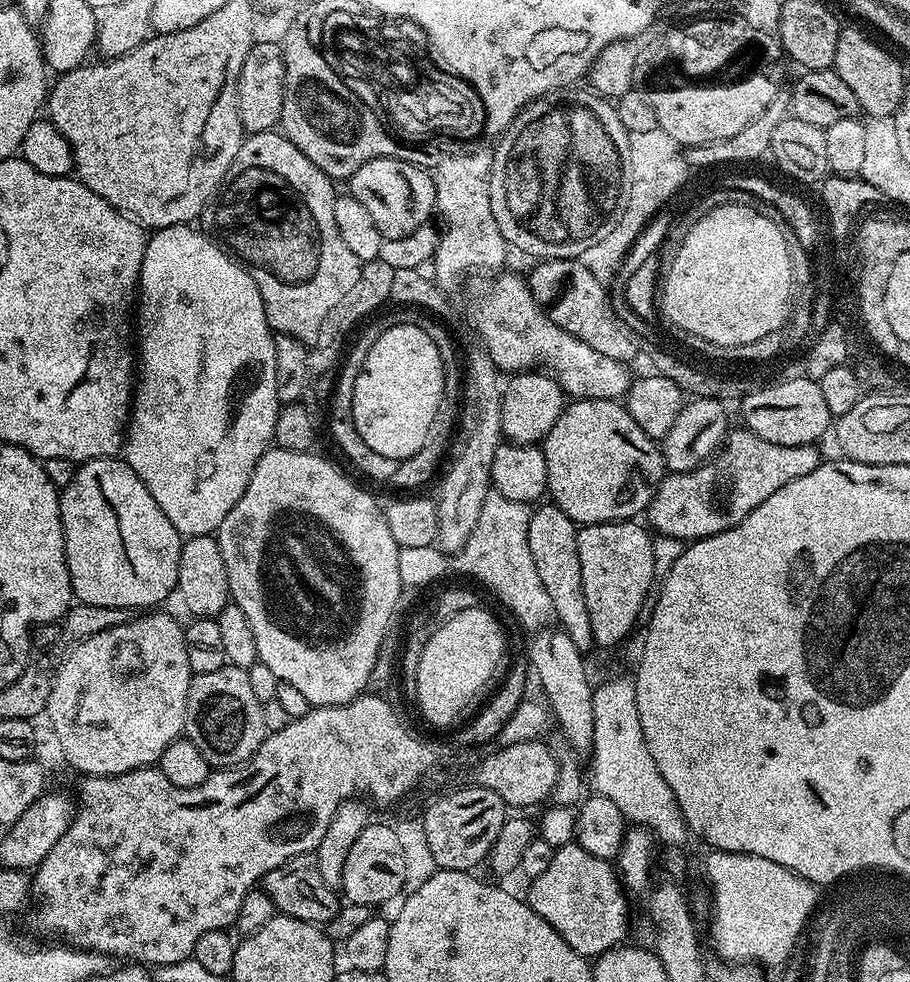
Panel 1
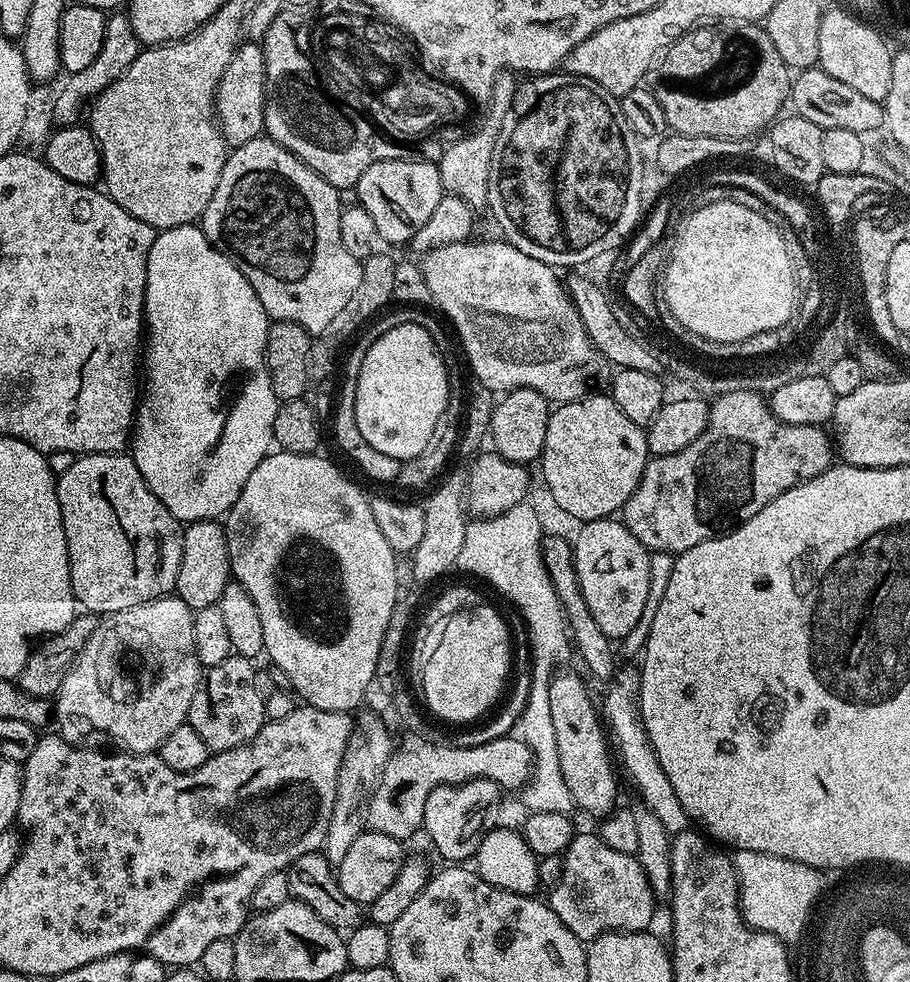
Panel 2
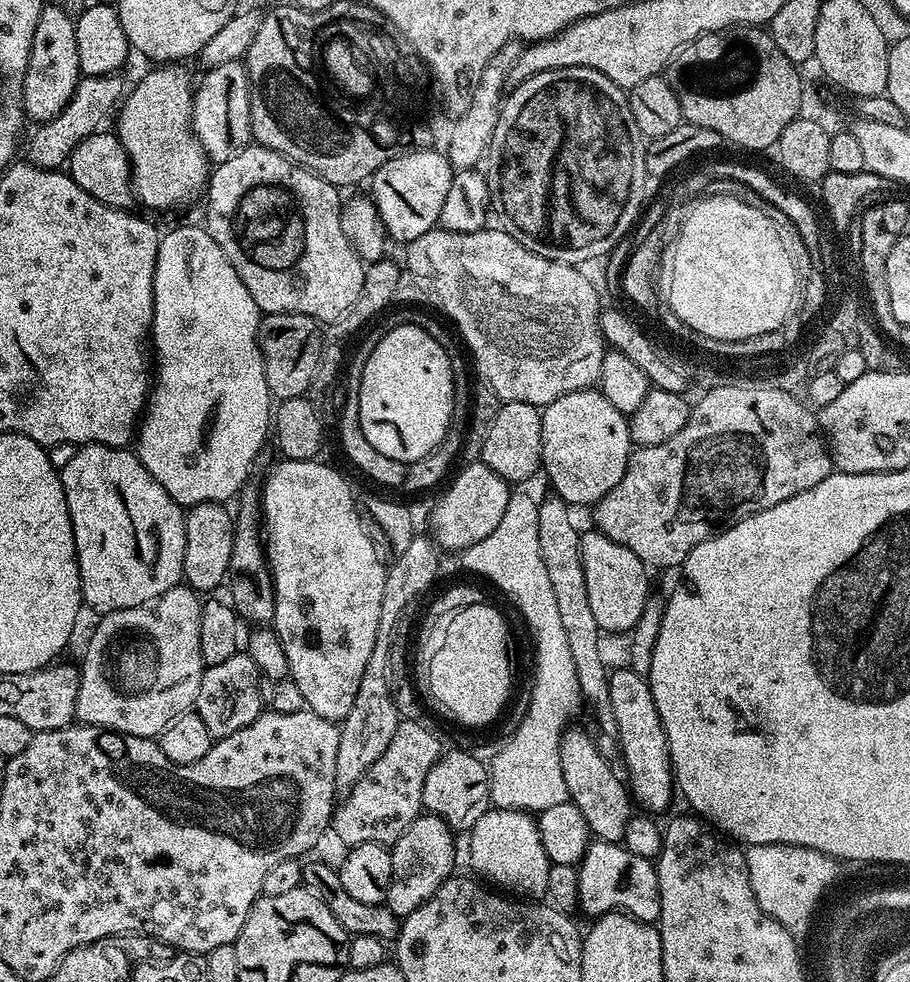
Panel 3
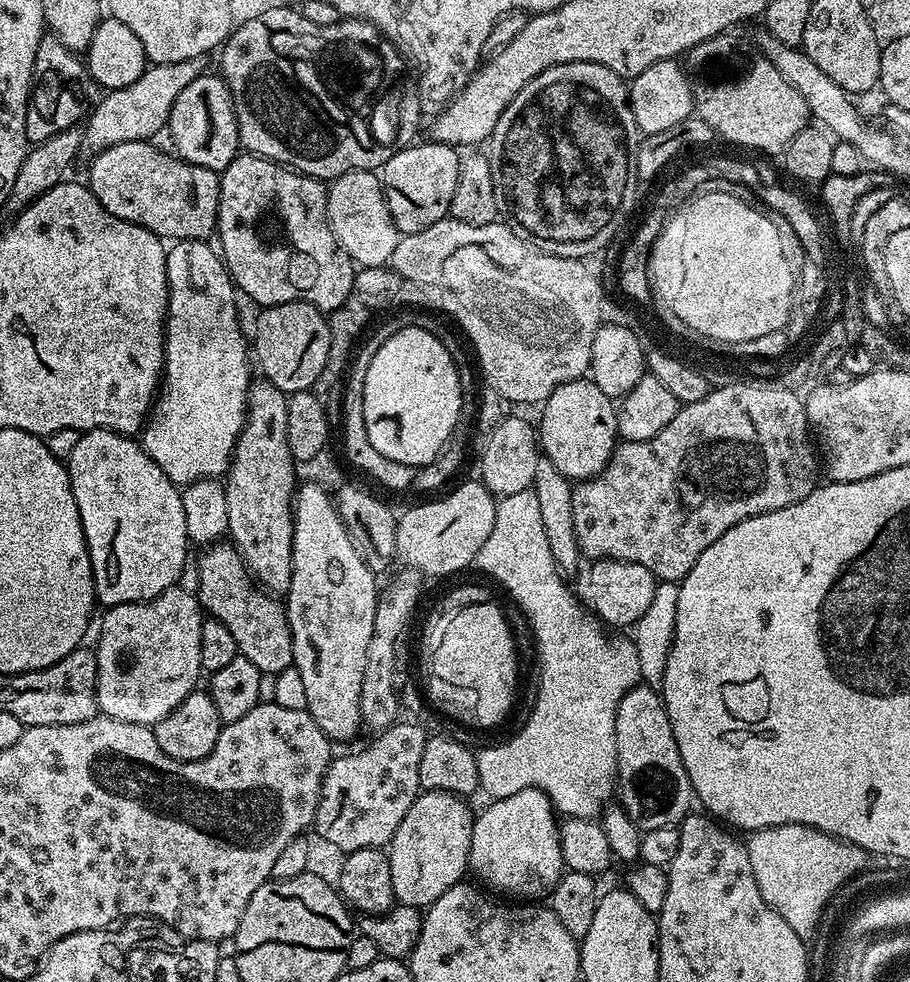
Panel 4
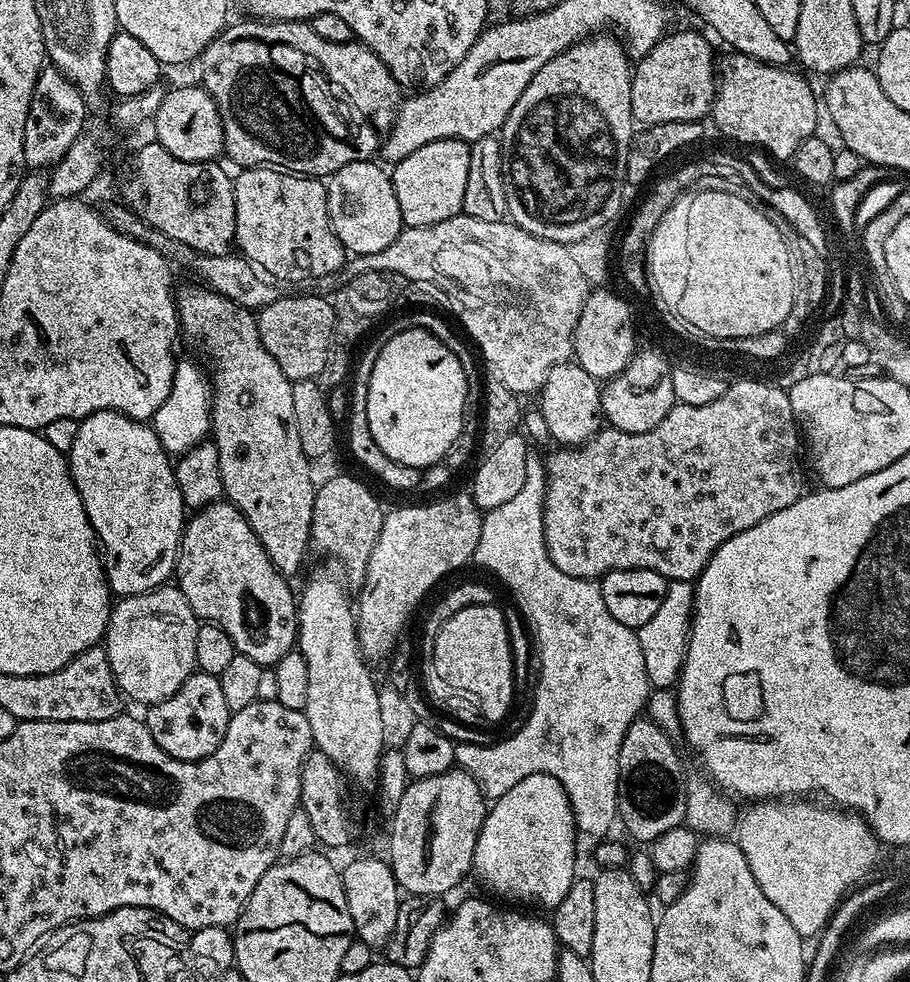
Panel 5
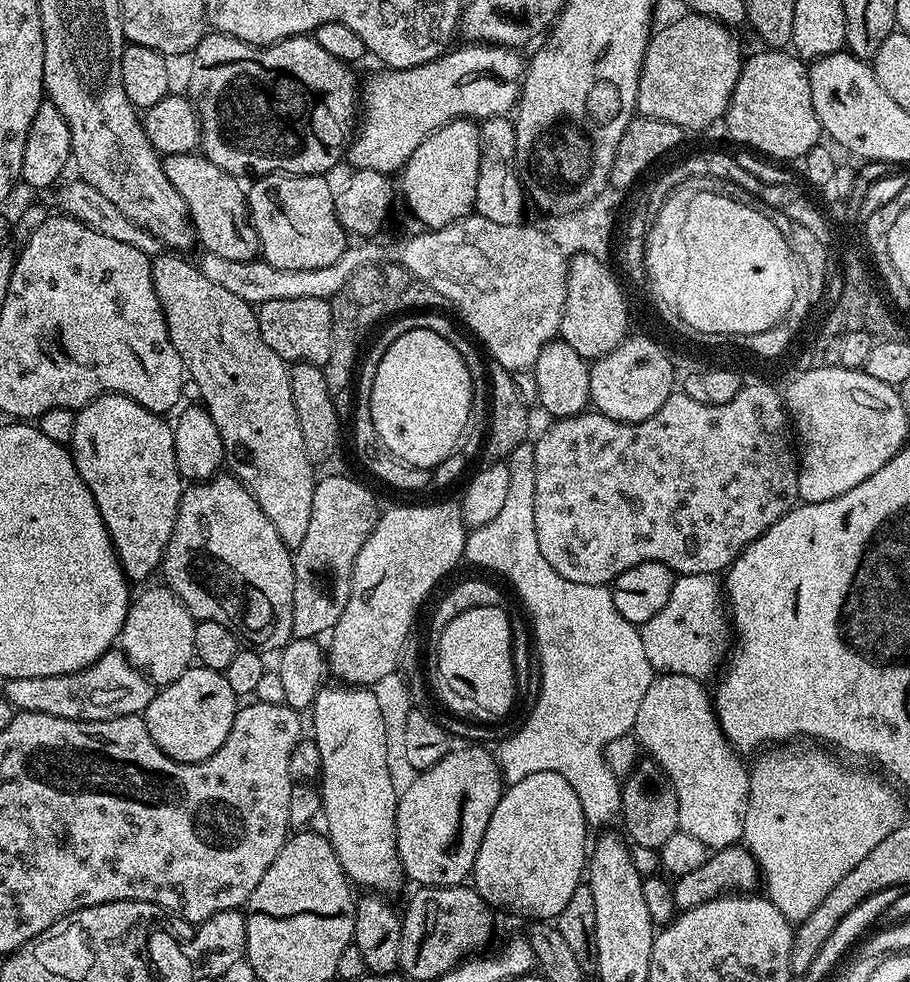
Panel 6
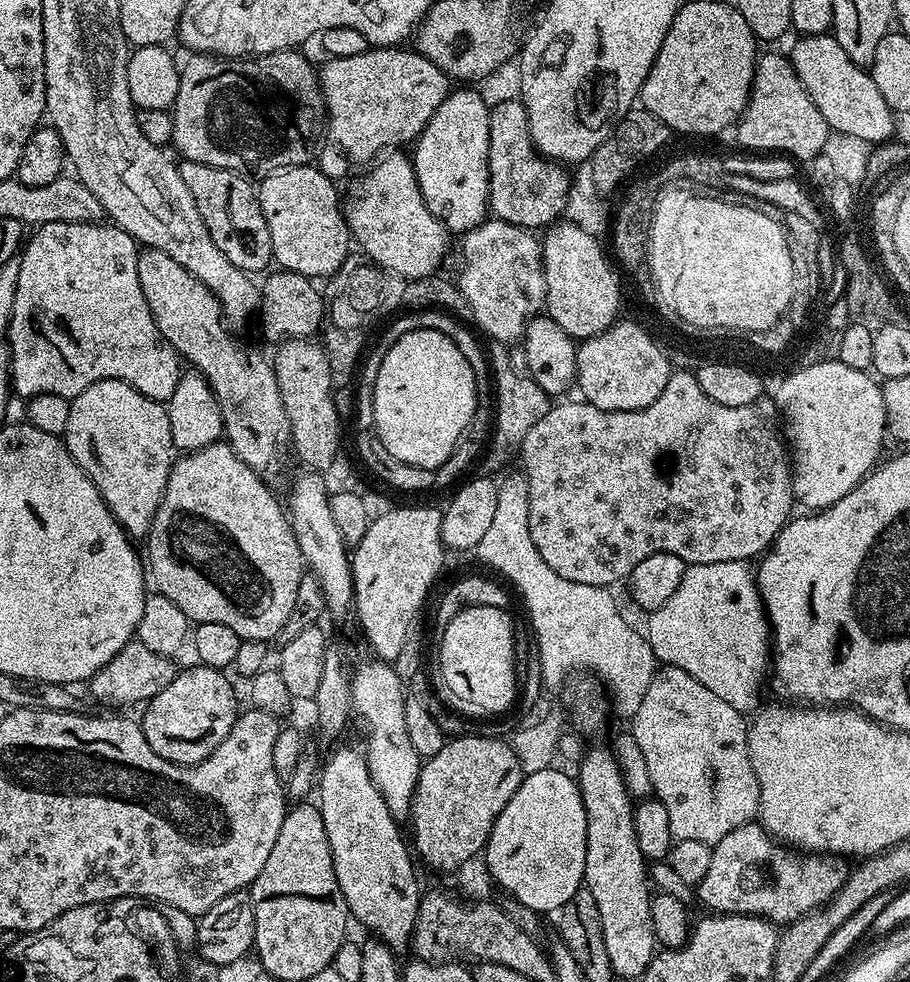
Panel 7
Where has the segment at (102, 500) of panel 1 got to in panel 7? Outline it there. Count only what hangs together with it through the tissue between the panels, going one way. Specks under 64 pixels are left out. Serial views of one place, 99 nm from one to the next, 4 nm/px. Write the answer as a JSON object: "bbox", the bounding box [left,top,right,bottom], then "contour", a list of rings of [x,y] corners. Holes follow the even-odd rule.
{"bbox":[62,380,174,537],"contour":[[[99,380],[86,386],[82,394],[72,397],[70,419],[66,421],[62,439],[74,462],[78,462],[78,466],[82,466],[82,470],[94,482],[94,486],[98,486],[98,494],[102,494],[106,506],[129,537],[147,537],[164,497],[168,475],[174,463],[167,407],[159,400],[146,398],[146,394],[134,390],[134,386],[121,380]]]}

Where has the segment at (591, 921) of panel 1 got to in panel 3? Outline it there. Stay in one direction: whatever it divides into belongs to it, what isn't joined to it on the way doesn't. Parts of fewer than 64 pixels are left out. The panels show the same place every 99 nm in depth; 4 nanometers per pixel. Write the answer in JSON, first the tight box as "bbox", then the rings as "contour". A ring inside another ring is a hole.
{"bbox":[578,839,660,925],"contour":[[[593,839],[581,858],[578,874],[579,911],[584,911],[588,918],[604,916],[613,910],[624,912],[640,920],[643,924],[655,925],[660,919],[660,891],[658,874],[653,861],[638,858],[630,854],[623,843],[611,844],[605,840]]]}

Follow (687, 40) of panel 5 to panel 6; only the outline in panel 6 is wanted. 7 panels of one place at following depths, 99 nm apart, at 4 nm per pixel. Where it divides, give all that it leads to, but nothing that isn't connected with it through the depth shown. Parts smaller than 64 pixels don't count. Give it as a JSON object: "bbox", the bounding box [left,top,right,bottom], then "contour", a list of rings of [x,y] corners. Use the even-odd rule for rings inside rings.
{"bbox":[636,15,740,130],"contour":[[[683,15],[670,21],[665,28],[657,27],[653,31],[640,71],[636,112],[662,122],[674,122],[674,126],[685,130],[708,128],[715,120],[725,119],[732,91],[740,77],[740,44],[729,25],[719,24],[709,16]]]}

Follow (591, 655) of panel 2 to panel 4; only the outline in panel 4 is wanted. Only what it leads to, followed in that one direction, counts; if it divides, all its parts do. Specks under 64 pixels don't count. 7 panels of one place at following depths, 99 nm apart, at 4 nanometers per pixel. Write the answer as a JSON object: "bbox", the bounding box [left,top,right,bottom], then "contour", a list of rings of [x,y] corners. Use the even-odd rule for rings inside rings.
{"bbox":[614,682,694,833],"contour":[[[643,682],[631,688],[622,702],[618,702],[614,734],[618,803],[626,810],[630,822],[634,822],[641,833],[679,825],[689,815],[691,808],[688,807],[694,804],[694,793],[686,766],[682,766],[682,754],[678,754],[678,742],[674,742],[674,730],[664,709],[663,695]]]}

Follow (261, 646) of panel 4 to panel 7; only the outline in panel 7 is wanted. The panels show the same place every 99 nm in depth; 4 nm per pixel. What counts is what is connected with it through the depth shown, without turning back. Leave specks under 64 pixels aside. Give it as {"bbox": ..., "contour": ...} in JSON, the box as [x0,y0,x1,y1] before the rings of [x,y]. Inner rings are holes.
{"bbox":[146,442,306,642],"contour":[[[227,442],[214,443],[205,448],[204,451],[195,454],[181,455],[173,463],[166,482],[164,497],[156,511],[152,529],[149,530],[146,537],[146,543],[148,543],[146,568],[150,573],[151,583],[152,580],[156,583],[155,591],[159,595],[170,598],[170,602],[174,602],[174,606],[178,606],[178,610],[182,610],[182,614],[186,614],[186,618],[193,625],[205,624],[206,622],[222,622],[222,626],[230,626],[230,630],[234,630],[234,634],[238,634],[241,640],[272,642],[272,639],[279,632],[283,633],[287,629],[289,620],[293,619],[298,607],[296,602],[298,598],[298,582],[302,582],[302,578],[306,574],[306,565],[302,550],[298,546],[296,531],[292,528],[292,521],[285,505],[281,501],[279,504],[276,501],[275,494],[267,487],[271,488],[264,477],[254,470],[250,470],[250,466],[246,466],[246,462],[242,462],[242,458],[238,458],[238,454],[234,454],[234,450]]]}

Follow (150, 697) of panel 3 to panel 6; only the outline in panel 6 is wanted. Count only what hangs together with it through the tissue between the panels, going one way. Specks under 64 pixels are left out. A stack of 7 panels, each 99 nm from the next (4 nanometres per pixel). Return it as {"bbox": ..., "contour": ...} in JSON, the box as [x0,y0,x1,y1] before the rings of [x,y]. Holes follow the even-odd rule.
{"bbox":[119,586,197,686],"contour":[[[167,586],[148,588],[128,606],[126,622],[120,631],[119,651],[137,670],[144,673],[153,685],[163,686],[177,680],[193,663],[194,630],[197,621],[188,608]]]}

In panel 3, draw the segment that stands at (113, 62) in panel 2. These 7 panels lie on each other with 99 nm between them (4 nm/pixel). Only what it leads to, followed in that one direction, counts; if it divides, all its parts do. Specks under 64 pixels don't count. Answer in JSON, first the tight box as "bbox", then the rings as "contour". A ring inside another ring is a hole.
{"bbox":[27,74,126,169],"contour":[[[113,74],[111,76],[84,76],[81,78],[70,102],[66,102],[62,114],[43,121],[37,127],[40,129],[33,134],[32,141],[28,144],[27,163],[32,164],[35,168],[63,169],[72,157],[74,146],[78,146],[78,142],[82,142],[90,134],[101,131],[103,124],[100,123],[108,115],[111,117],[114,109],[121,103],[126,92],[126,84],[124,88],[122,77],[123,75]]]}

